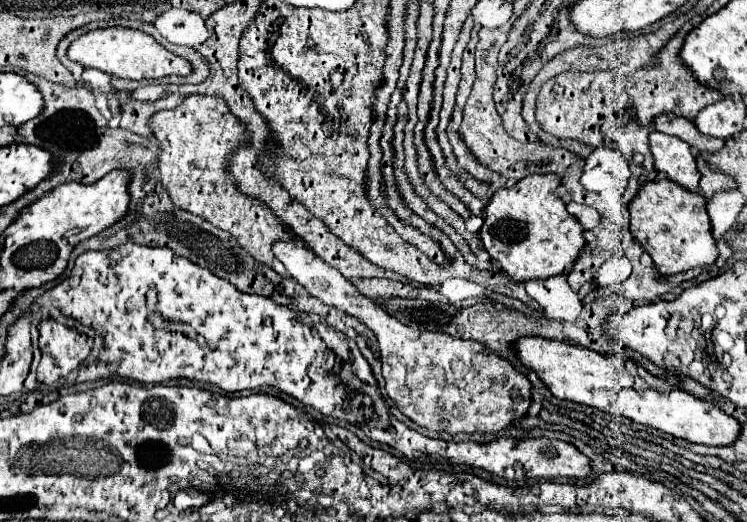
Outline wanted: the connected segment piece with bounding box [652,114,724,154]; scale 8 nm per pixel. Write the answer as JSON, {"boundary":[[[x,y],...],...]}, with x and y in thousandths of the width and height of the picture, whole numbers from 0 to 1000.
{"boundary":[[[884,218],[873,230],[873,241],[876,241],[878,253],[905,261],[905,264],[921,272],[924,280],[929,280],[937,291],[953,291],[956,295],[969,280],[969,268],[953,264],[953,261],[948,264],[948,261],[937,257],[934,245],[929,241],[929,234],[924,234],[913,222],[905,222],[905,218]]]}

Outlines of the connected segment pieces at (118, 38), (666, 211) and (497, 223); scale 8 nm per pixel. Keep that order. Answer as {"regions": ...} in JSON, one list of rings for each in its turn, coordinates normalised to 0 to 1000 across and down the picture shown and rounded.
{"regions":[[[[150,50],[150,54],[131,54],[110,65],[102,73],[91,96],[91,111],[96,119],[104,119],[107,126],[115,130],[131,130],[147,146],[155,149],[177,149],[177,153],[201,153],[201,149],[217,149],[217,146],[252,146],[257,138],[254,123],[225,100],[220,88],[214,88],[201,65],[193,65],[187,57],[177,54],[163,54],[163,50]]],[[[897,345],[867,349],[843,387],[843,444],[857,471],[873,490],[876,510],[886,529],[918,521],[926,513],[953,510],[961,494],[959,460],[953,456],[950,421],[945,410],[945,379],[900,352]]],[[[712,333],[691,349],[685,360],[661,368],[648,398],[648,429],[640,452],[648,479],[685,540],[731,536],[760,521],[784,467],[779,433],[758,406],[758,391],[742,375],[747,356],[747,337]]]]}

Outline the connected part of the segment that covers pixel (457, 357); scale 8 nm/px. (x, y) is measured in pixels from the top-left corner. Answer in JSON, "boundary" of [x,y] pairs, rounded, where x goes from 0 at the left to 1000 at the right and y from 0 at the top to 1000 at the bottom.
{"boundary":[[[380,456],[364,467],[364,483],[383,510],[388,529],[420,571],[482,609],[503,640],[511,678],[517,751],[533,785],[560,816],[581,828],[597,828],[602,835],[667,831],[704,797],[712,770],[710,732],[675,686],[653,674],[645,659],[632,651],[541,625],[509,594],[501,575],[479,563],[469,536],[455,529],[455,521],[428,498],[428,490],[404,471],[399,460]]]}

